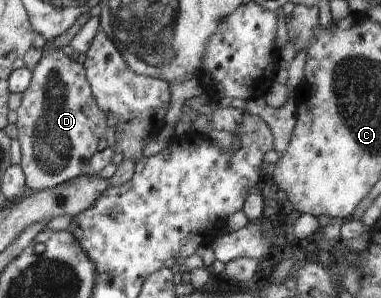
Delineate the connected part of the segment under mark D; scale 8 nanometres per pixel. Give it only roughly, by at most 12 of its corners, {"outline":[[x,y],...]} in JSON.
{"outline":[[50,40],[18,111],[29,188],[91,175],[108,130]]}

